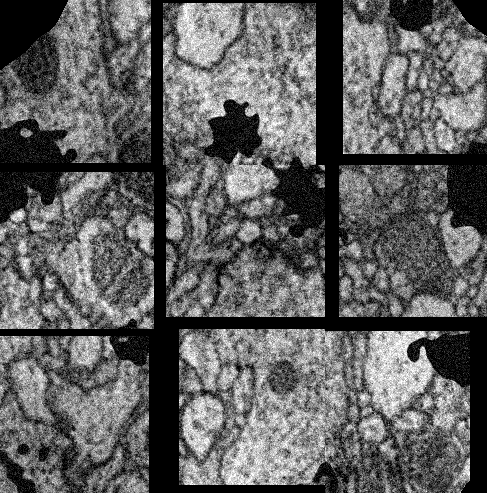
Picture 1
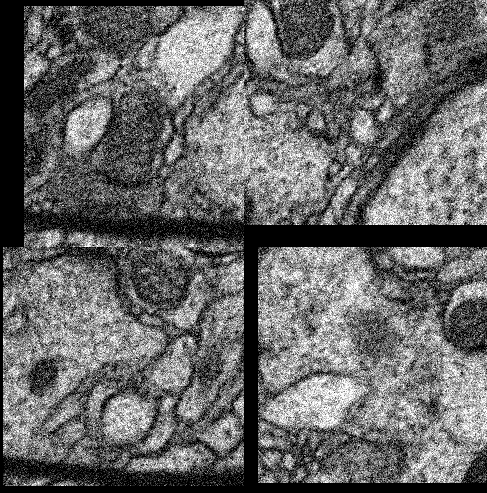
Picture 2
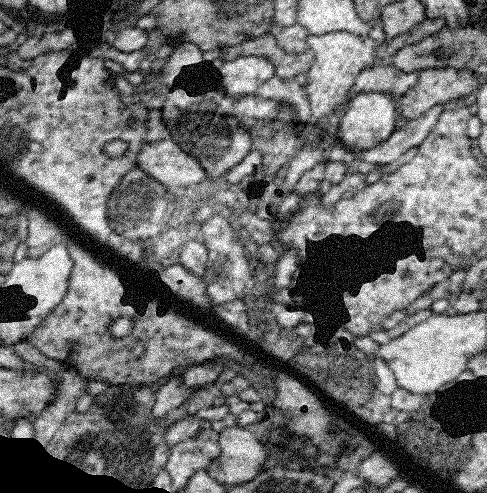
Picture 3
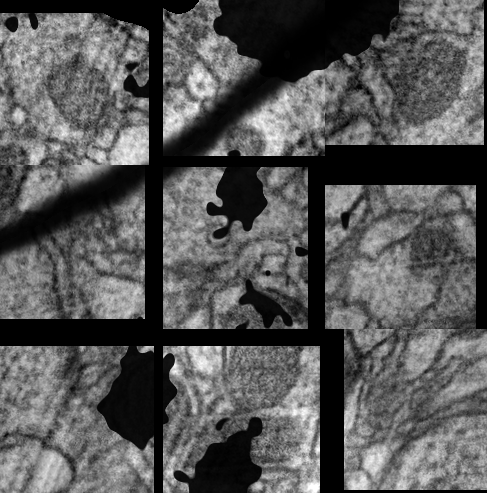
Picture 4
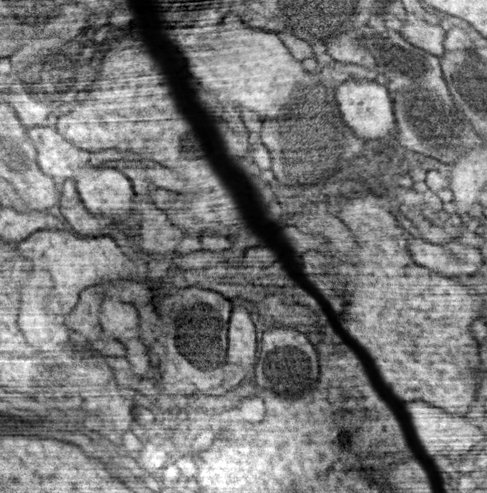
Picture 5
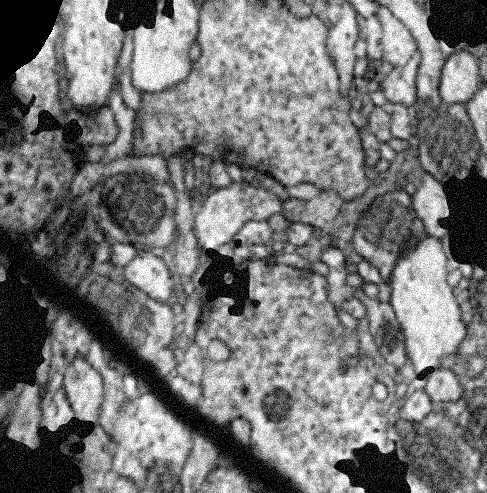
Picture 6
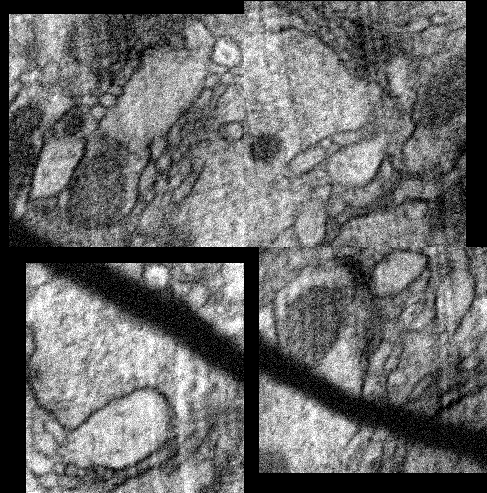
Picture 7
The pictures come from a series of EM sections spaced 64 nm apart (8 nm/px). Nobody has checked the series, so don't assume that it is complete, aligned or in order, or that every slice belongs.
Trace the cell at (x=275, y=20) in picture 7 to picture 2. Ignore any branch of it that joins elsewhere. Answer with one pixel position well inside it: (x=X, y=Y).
(x=34, y=252)

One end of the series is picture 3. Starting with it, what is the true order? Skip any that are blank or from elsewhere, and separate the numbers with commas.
3, 2, 5, 1, 7, 6, 4

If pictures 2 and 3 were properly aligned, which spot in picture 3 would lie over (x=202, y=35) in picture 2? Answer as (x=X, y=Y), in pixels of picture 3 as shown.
(x=441, y=350)

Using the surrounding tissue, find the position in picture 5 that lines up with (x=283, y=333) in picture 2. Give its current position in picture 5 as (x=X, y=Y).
(x=439, y=356)

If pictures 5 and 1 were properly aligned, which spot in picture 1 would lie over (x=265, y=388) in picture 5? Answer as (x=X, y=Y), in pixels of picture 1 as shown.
(x=123, y=183)

